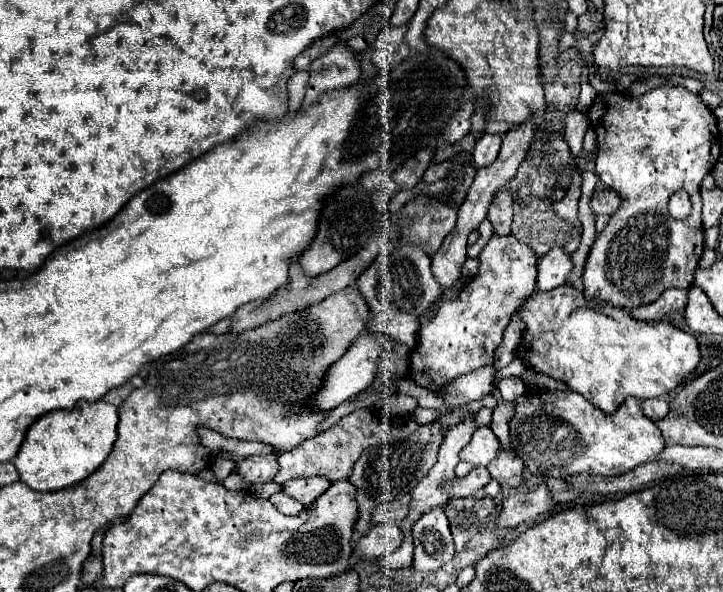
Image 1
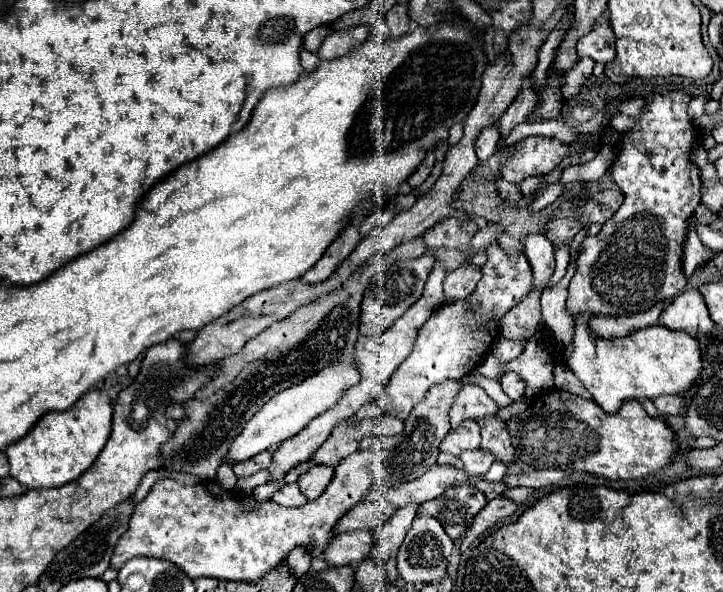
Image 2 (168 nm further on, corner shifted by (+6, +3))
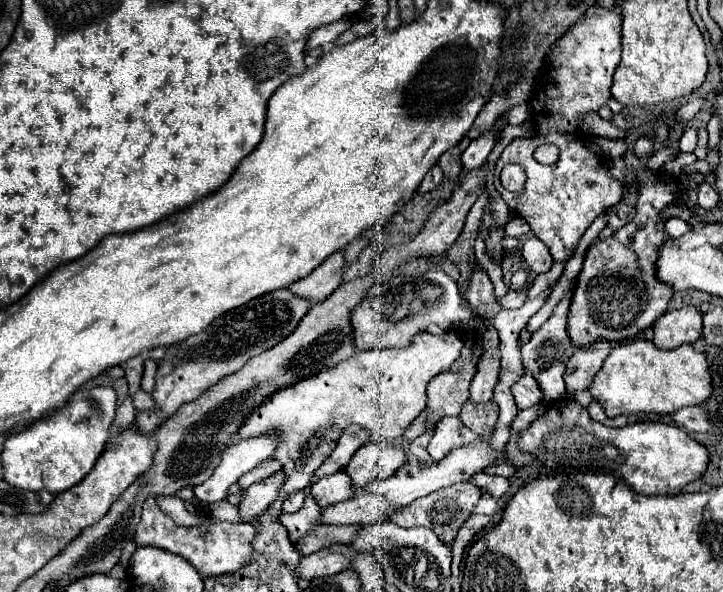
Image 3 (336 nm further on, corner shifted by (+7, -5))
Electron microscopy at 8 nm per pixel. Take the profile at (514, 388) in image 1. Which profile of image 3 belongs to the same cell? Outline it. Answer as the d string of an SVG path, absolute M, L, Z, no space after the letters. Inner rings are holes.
M523 374L513 384L511 392L515 396L515 404L519 406L519 410L531 408L541 402L541 388L537 388L537 380L533 380L533 376L529 376L529 374Z

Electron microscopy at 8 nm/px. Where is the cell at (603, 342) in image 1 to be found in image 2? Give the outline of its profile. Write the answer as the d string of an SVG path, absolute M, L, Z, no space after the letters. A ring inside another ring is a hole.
M574 326L572 350L562 354L562 362L576 374L604 412L616 412L624 400L680 394L692 386L702 368L698 342L690 334L666 326L642 328L642 332L632 332L618 340L598 340L590 328L576 332Z

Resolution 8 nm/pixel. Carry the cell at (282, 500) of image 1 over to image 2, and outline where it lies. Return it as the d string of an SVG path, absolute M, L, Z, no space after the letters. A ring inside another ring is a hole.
M286 484L284 488L280 488L278 492L274 492L272 500L280 506L288 506L288 508L298 508L298 506L304 506L308 500L306 496L300 492L298 484Z

